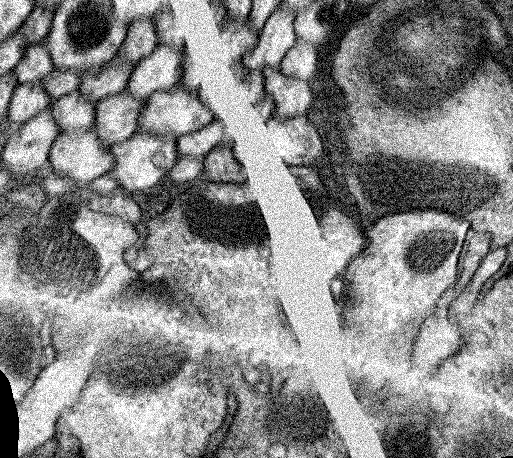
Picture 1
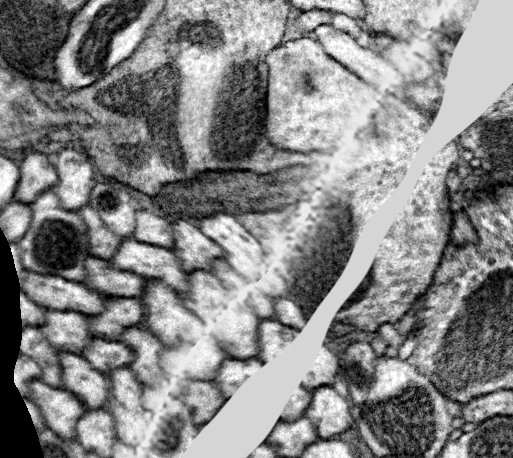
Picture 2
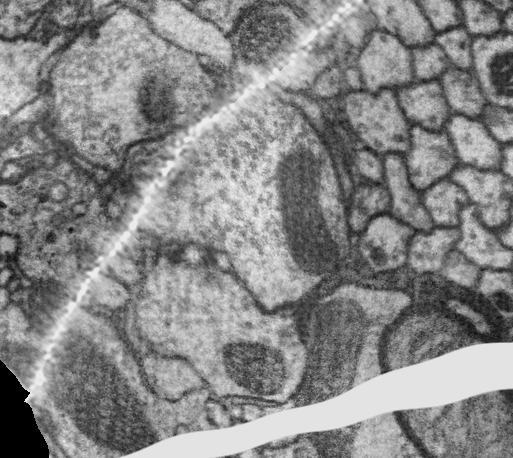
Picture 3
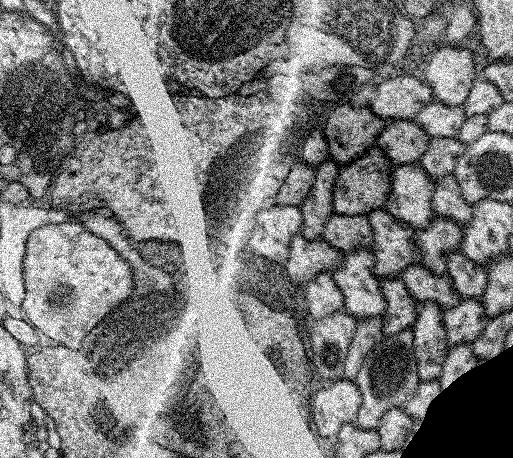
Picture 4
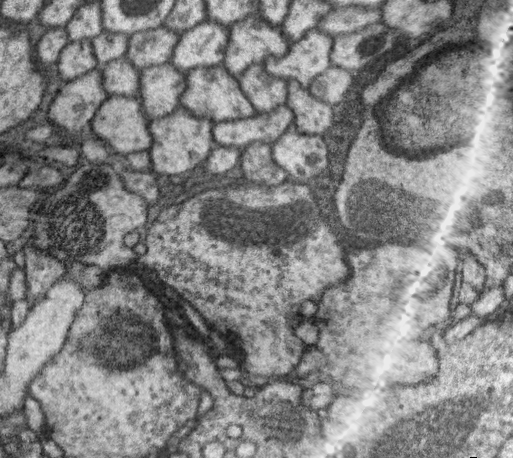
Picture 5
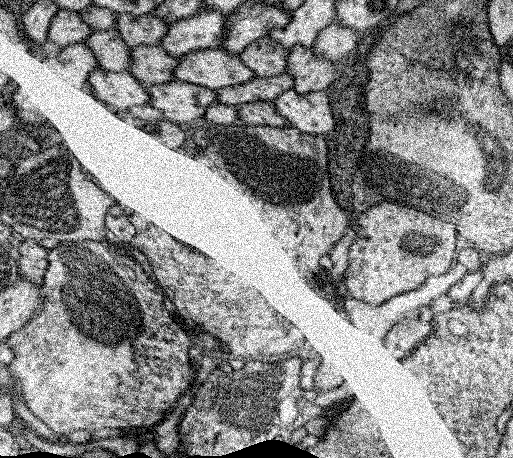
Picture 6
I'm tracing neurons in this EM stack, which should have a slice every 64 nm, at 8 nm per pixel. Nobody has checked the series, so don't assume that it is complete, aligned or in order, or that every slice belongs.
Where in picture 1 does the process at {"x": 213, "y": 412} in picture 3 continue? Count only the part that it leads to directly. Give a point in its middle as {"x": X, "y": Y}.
{"x": 468, "y": 301}

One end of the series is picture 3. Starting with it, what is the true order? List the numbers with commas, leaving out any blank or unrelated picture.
3, 5, 1, 6, 4, 2

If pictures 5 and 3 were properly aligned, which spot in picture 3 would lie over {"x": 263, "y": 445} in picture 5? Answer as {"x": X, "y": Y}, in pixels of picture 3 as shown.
{"x": 65, "y": 238}

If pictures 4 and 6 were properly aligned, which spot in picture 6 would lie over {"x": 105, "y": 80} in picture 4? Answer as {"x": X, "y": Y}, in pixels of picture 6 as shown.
{"x": 188, "y": 363}

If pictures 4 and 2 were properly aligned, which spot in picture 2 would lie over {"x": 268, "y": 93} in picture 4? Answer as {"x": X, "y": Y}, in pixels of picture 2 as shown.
{"x": 395, "y": 323}

